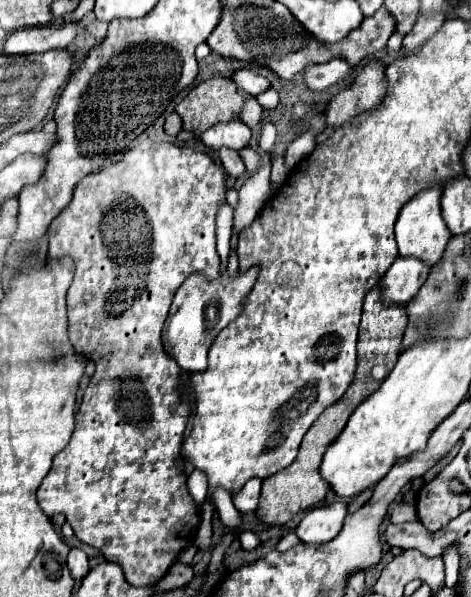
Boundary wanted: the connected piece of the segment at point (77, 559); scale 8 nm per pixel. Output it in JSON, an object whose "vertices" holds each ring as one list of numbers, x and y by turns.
{"vertices":[[71,548,69,558,67,558,67,566,69,566,69,570,71,570,71,574,73,574,75,580,81,580,81,578,87,576,87,572,89,572,87,556,85,556,85,552,79,550,79,548]]}

